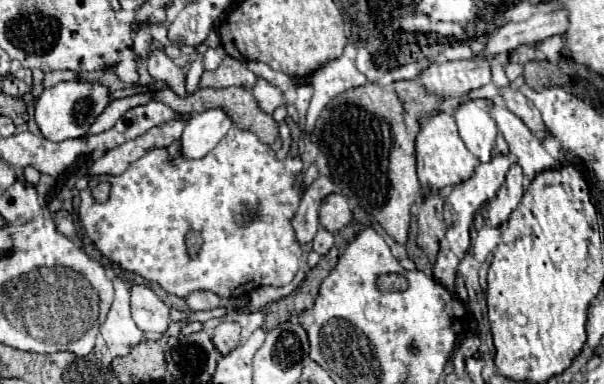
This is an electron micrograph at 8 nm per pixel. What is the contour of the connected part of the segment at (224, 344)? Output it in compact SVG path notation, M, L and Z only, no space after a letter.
M221 322L215 330L213 330L213 344L221 354L231 352L231 348L235 348L239 344L239 332L241 326L237 322Z

